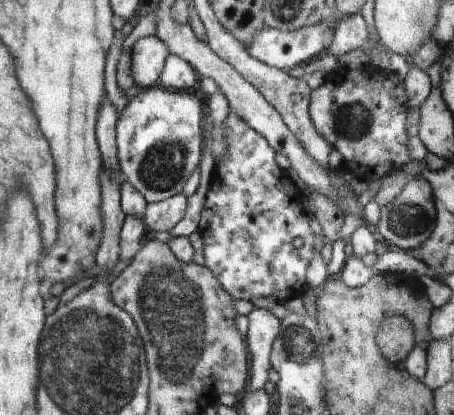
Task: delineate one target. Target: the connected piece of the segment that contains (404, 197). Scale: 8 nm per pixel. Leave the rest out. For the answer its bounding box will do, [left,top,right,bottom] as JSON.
[377,175,437,253]

